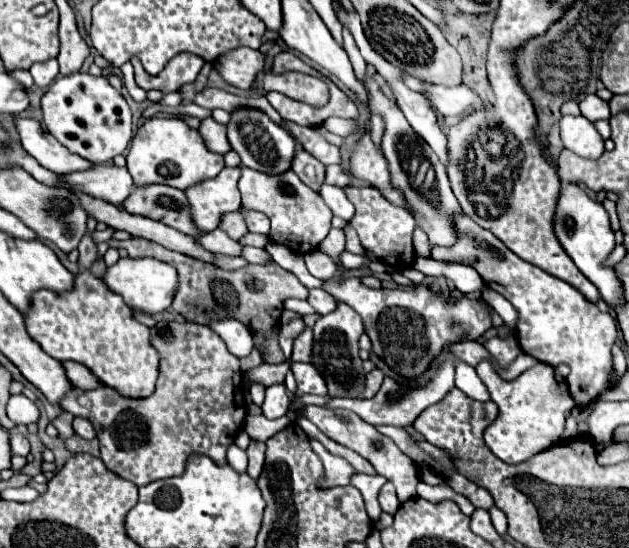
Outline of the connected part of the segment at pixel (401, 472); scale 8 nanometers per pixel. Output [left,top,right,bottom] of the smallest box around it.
[295,406,419,502]

